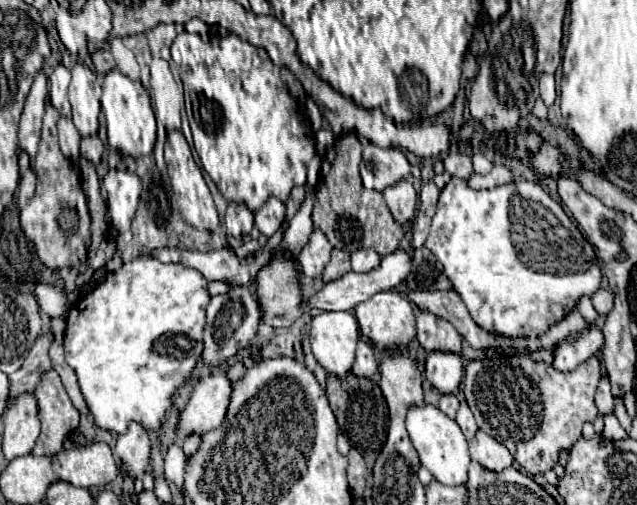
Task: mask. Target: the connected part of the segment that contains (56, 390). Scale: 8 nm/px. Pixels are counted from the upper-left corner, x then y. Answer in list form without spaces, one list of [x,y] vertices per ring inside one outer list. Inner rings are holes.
[[[56,371],[44,373],[34,393],[40,407],[42,433],[36,441],[36,447],[32,449],[32,455],[54,457],[56,453],[62,451],[66,435],[78,427],[80,415],[74,409],[72,401],[68,399]]]

